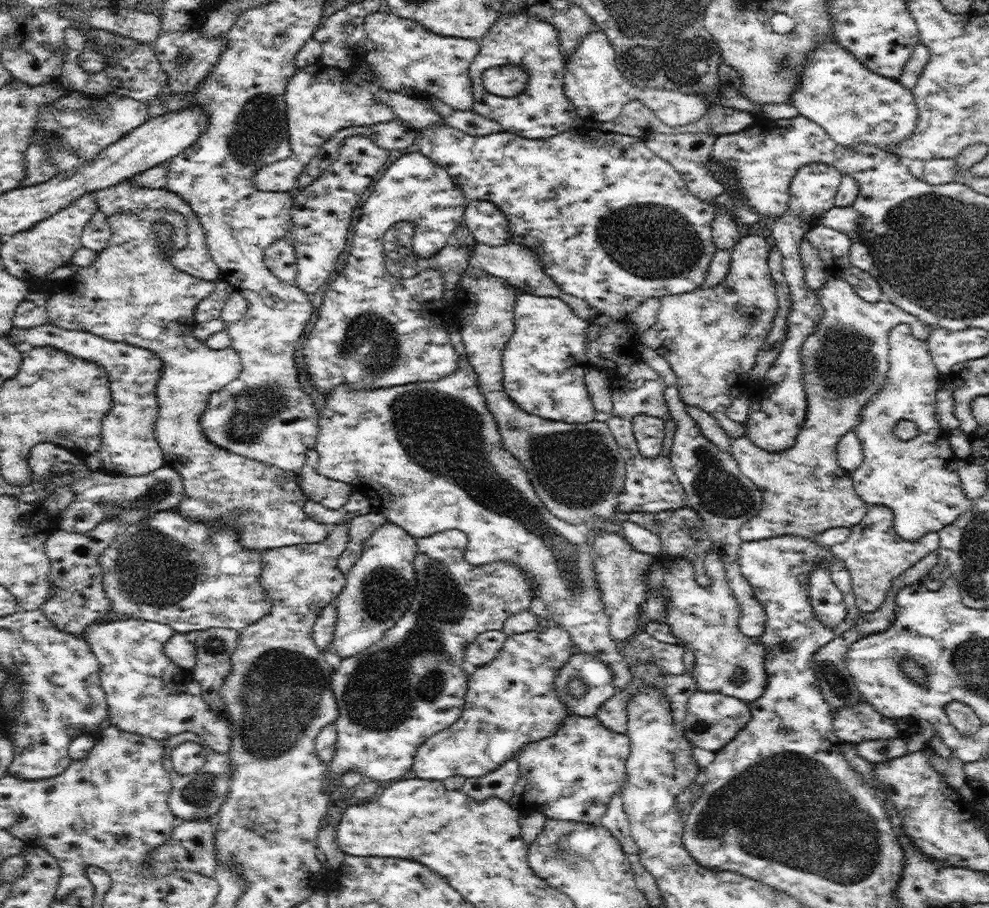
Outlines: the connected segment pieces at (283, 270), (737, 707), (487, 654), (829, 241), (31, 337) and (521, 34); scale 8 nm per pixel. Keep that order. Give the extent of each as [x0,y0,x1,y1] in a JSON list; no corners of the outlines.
[[263,238,297,284],[681,690,751,754],[461,632,507,676],[803,224,883,304],[11,324,165,476],[469,12,577,140]]

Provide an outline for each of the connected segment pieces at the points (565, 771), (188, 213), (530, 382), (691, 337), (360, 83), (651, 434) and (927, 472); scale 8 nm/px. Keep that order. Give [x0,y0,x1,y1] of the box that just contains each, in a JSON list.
[[507,716,631,826],[97,176,221,282],[503,294,595,424],[637,236,777,440],[253,60,393,192],[633,414,665,458],[851,326,973,540]]

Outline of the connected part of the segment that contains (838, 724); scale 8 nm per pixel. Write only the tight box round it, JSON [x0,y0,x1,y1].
[833,702,913,744]

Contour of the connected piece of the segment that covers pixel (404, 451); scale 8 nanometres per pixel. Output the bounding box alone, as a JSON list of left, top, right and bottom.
[313,318,633,692]

